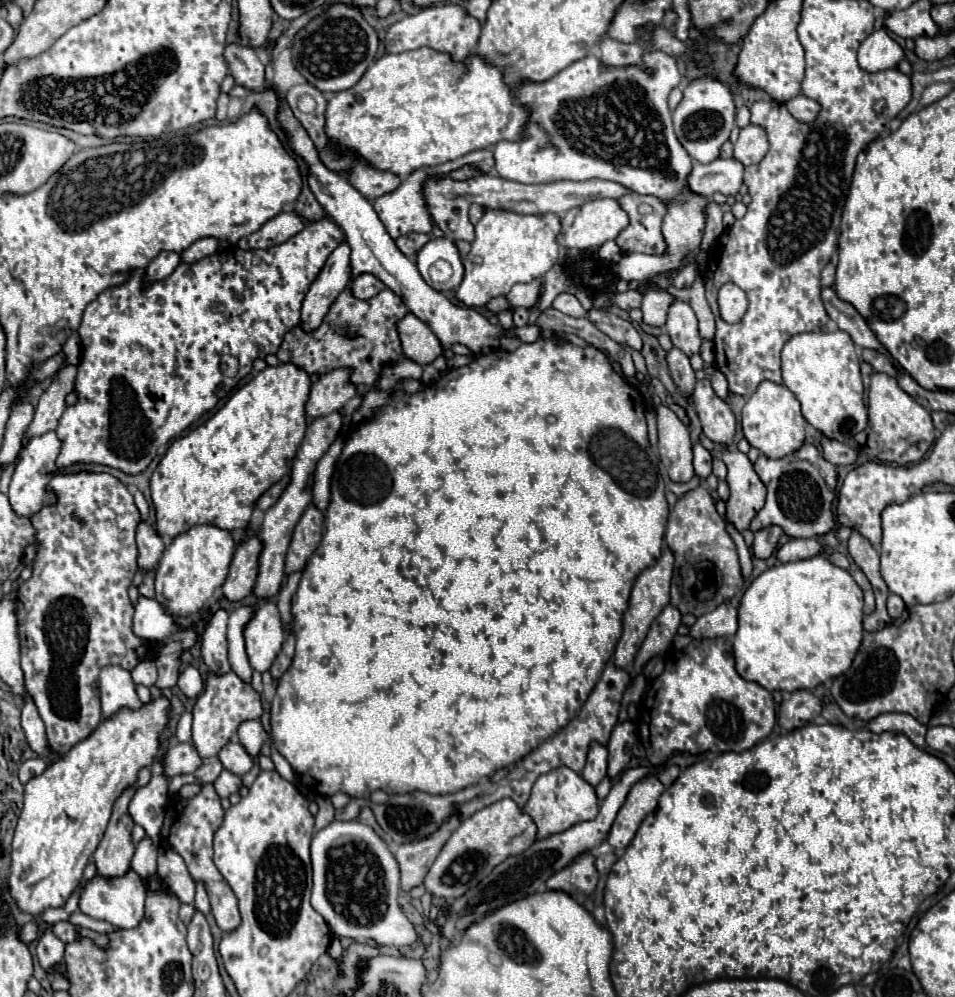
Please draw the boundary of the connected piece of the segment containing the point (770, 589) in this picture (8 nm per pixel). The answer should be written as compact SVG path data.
M812 556L808 560L778 564L762 572L744 592L738 608L738 632L734 634L734 658L736 670L744 680L758 682L766 690L812 690L824 680L844 674L862 642L862 616L864 598L854 578L834 566L824 556Z

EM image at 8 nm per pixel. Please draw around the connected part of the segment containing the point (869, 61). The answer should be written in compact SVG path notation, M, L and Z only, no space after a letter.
M882 28L874 30L858 48L858 64L866 72L896 68L900 60L904 60L904 50Z

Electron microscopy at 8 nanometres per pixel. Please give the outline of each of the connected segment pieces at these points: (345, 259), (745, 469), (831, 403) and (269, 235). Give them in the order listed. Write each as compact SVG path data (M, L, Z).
M344 240L328 256L328 260L326 260L324 268L320 270L318 278L312 282L312 286L306 292L306 298L302 302L302 318L300 318L300 324L306 332L320 326L320 322L326 316L330 304L348 286L350 278L352 278L350 246Z
M728 448L720 454L722 462L728 468L726 482L730 486L730 500L726 502L728 520L742 532L750 526L750 520L764 506L766 488L756 476L752 462L740 450Z
M804 332L792 336L782 350L782 378L802 404L804 418L824 436L846 442L868 424L860 358L852 338L842 332Z
M282 212L276 218L268 220L258 232L240 238L238 246L242 250L256 250L256 248L270 248L276 244L282 244L284 240L290 240L306 226L304 218L296 212Z

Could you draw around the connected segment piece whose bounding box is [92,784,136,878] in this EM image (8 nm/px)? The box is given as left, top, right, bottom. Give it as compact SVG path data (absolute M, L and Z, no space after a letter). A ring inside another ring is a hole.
M136 784L128 786L116 800L106 834L92 856L92 860L98 866L98 874L106 878L126 874L130 868L130 860L134 856L134 844L130 838L134 820L128 814L128 804L134 792L136 792Z

